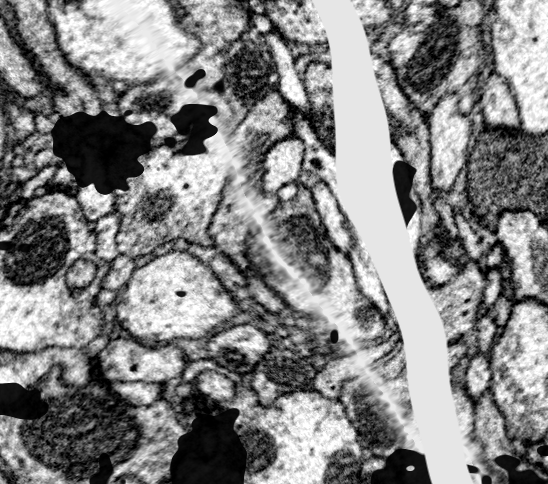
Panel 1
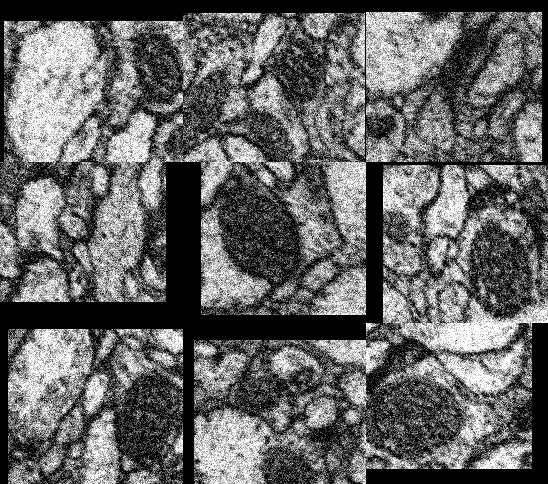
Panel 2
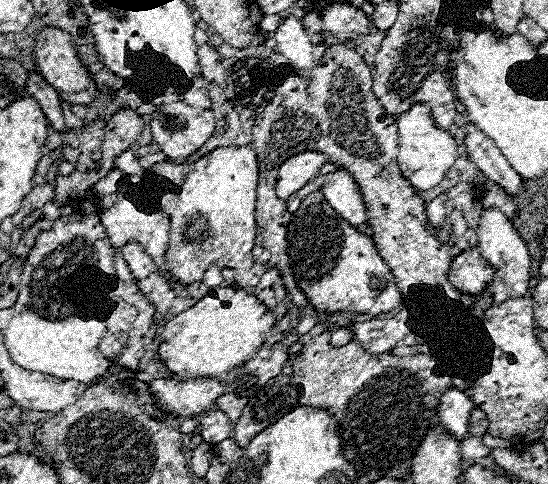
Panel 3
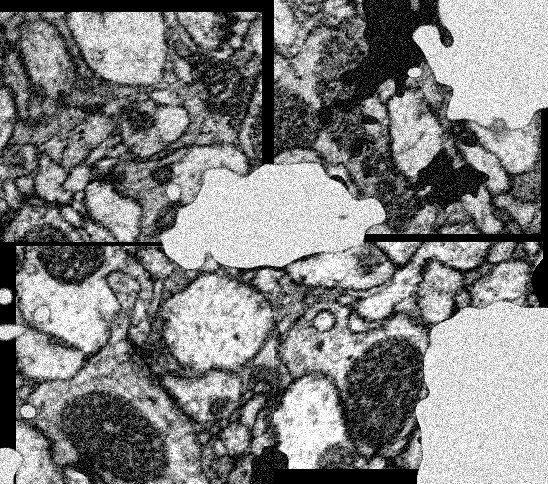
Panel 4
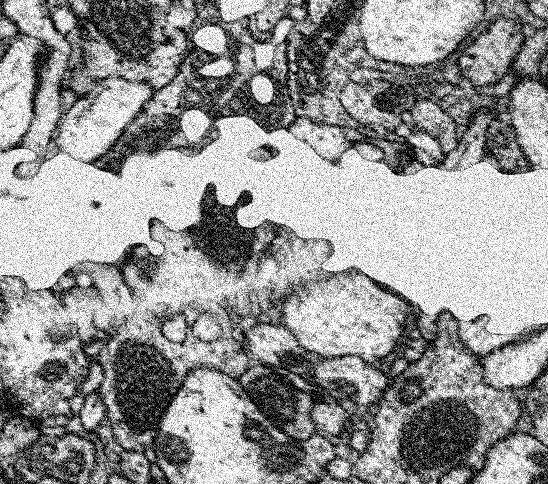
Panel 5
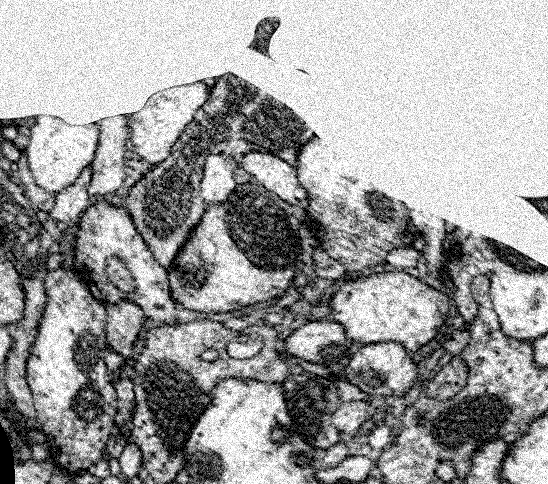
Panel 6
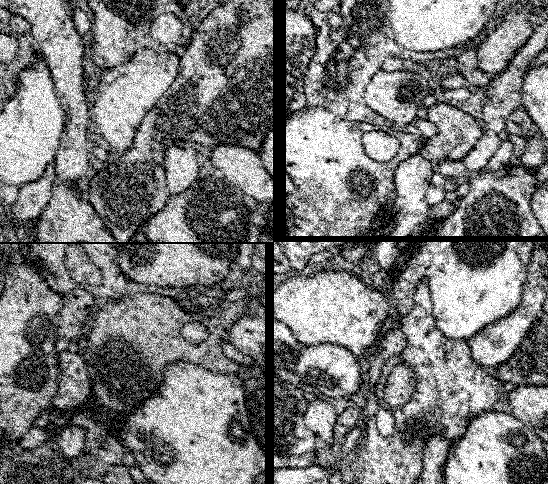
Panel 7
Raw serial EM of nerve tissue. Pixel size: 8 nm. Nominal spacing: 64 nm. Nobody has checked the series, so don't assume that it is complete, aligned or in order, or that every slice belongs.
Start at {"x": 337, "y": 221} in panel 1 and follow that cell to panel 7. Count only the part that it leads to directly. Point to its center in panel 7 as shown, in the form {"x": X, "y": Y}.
{"x": 182, "y": 169}

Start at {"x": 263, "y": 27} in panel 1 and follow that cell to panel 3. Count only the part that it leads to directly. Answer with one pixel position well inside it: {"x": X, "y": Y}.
{"x": 269, "y": 24}

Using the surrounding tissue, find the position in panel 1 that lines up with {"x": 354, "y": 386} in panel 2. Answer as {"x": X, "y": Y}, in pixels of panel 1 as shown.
{"x": 177, "y": 359}

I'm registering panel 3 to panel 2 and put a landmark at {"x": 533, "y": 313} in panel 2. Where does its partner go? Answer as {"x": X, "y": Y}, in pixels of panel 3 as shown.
{"x": 21, "y": 322}

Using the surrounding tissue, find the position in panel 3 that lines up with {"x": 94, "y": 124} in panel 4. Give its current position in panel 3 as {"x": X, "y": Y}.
{"x": 126, "y": 122}

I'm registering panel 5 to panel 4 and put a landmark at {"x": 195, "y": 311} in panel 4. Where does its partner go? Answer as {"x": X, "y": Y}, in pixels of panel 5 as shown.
{"x": 369, "y": 311}

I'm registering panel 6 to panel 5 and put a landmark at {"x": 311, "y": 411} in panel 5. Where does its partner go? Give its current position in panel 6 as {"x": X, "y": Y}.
{"x": 337, "y": 410}

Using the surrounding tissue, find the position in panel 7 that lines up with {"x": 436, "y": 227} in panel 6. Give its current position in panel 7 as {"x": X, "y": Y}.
{"x": 416, "y": 213}

